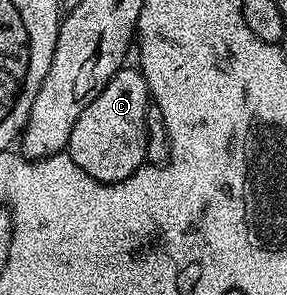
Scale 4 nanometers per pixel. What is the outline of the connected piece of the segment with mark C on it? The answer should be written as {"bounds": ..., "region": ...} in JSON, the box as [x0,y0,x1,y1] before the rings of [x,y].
{"bounds":[66,68,150,182],"region":[[[122,68],[98,92],[98,96],[78,116],[66,154],[72,157],[71,165],[77,170],[94,176],[99,182],[124,182],[132,173],[145,165],[148,153],[146,108],[150,104],[148,85],[139,69]]]}

